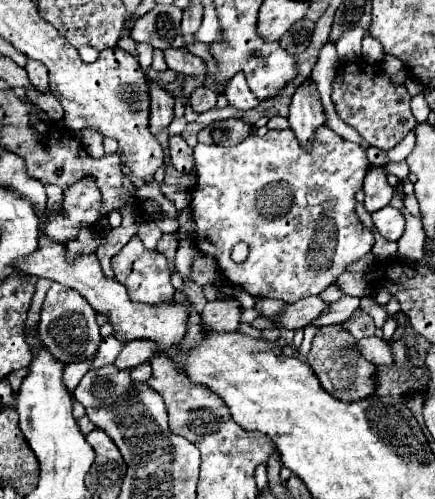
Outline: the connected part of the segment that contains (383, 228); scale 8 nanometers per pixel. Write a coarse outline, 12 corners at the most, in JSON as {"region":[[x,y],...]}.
{"region":[[392,205],[372,213],[376,229],[398,241],[404,233],[404,215]]}

